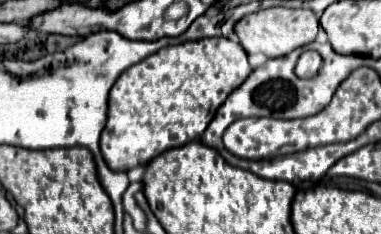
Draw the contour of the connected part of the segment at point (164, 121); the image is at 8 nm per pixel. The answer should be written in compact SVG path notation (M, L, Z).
M224 37L216 39L198 39L172 47L164 47L158 53L146 57L134 67L126 69L122 77L110 89L108 99L108 121L100 137L100 149L104 161L114 171L130 171L136 165L146 165L164 149L180 147L202 135L208 123L214 117L214 111L224 103L232 89L240 87L250 75L248 55L240 43L234 43Z

